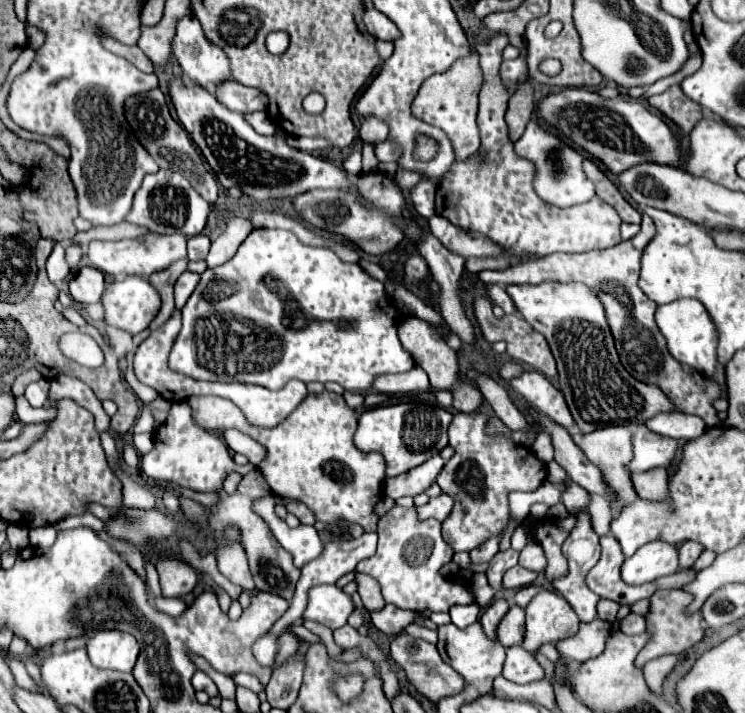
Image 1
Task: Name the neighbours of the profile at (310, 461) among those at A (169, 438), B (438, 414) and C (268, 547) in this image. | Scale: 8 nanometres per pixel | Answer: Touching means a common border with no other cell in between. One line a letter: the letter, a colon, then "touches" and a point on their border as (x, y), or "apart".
A: touches (196, 423)
B: touches (368, 451)
C: touches (265, 480)

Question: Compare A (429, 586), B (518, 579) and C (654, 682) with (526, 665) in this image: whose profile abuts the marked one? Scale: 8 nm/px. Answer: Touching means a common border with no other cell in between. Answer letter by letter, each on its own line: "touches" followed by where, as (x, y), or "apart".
A: apart
B: apart
C: apart

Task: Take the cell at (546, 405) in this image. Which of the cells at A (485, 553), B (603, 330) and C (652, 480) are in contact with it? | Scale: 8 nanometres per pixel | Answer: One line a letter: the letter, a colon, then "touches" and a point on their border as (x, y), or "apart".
A: apart
B: touches (566, 406)
C: apart

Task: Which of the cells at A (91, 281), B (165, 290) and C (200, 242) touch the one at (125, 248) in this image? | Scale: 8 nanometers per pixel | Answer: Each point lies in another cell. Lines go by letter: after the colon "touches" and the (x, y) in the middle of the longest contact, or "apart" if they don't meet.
A: touches (95, 267)
B: touches (167, 267)
C: touches (186, 249)

